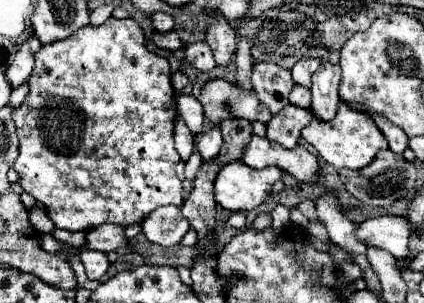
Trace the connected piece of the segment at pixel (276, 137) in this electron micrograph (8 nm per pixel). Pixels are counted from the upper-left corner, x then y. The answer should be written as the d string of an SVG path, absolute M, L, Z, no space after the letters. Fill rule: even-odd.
M288 105L288 109L282 109L278 115L272 117L268 123L268 139L276 141L284 149L294 149L298 145L300 131L312 121L312 113L308 109L296 109L294 105Z

